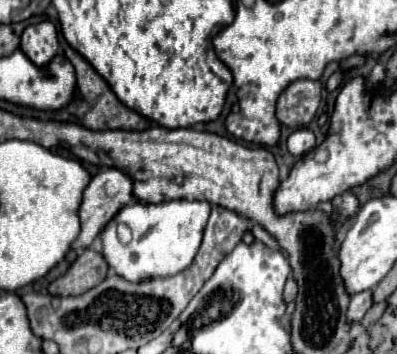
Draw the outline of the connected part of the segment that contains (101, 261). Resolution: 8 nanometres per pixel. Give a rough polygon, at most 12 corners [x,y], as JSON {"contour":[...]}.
{"contour":[[87,249],[49,285],[59,297],[85,293],[105,279],[105,257]]}

